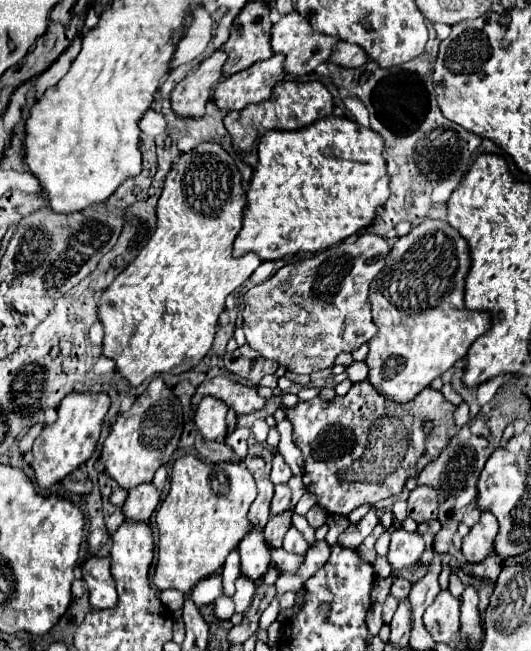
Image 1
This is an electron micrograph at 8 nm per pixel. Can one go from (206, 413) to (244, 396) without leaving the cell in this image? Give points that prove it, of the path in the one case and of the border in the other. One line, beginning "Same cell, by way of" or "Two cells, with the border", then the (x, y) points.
Two cells, with the border (193, 417), (200, 401), (206, 397), (220, 400), (220, 403), (225, 403), (228, 408)

